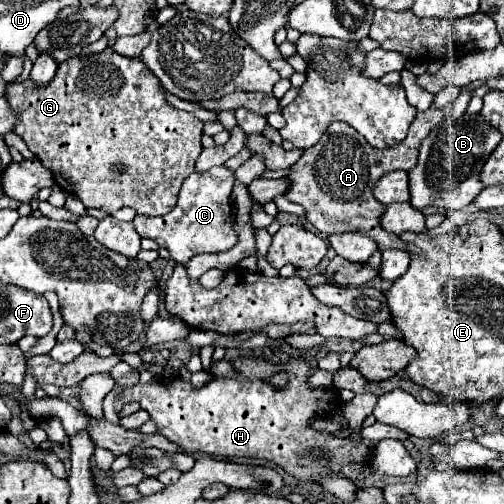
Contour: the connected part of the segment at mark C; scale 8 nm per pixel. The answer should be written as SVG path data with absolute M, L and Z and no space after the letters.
M212 167L206 173L192 173L184 179L178 205L164 217L136 217L134 227L140 237L154 239L160 247L166 247L176 263L186 263L198 253L220 253L234 247L238 241L234 233L234 213L230 205L230 193L234 187L234 173L228 167Z

